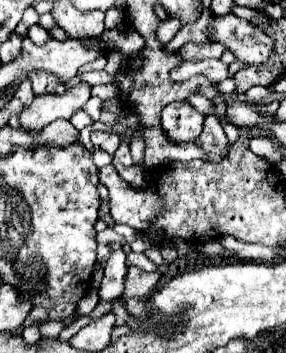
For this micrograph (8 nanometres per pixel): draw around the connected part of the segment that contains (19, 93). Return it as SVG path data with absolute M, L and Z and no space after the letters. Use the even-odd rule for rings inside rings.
M24 80L20 84L20 88L16 90L16 98L22 100L24 106L28 106L32 100L34 100L34 92L32 92L32 86L30 86L30 80Z

